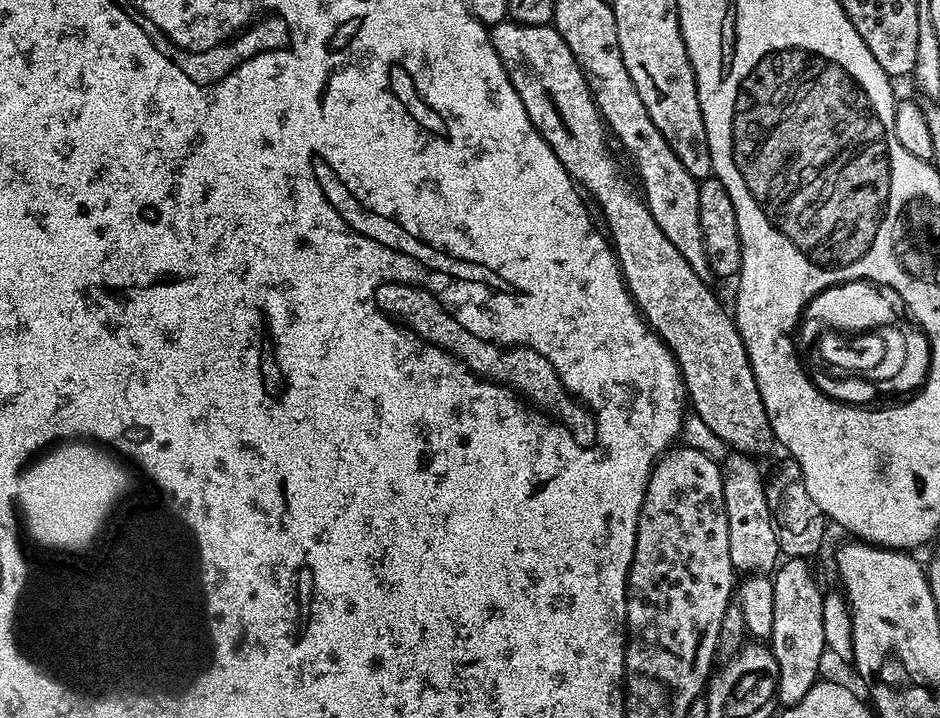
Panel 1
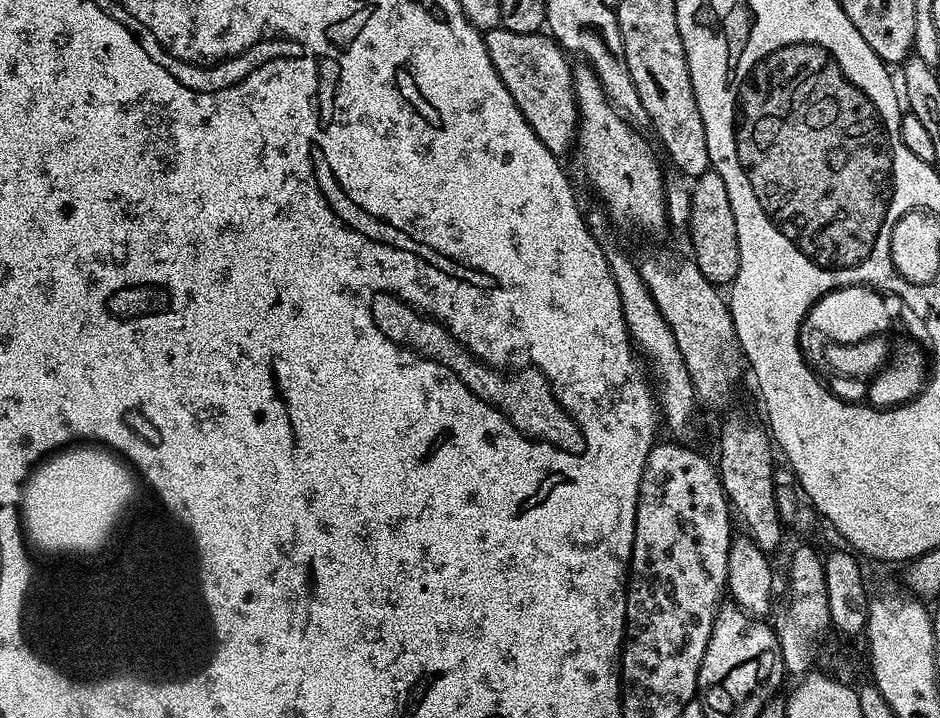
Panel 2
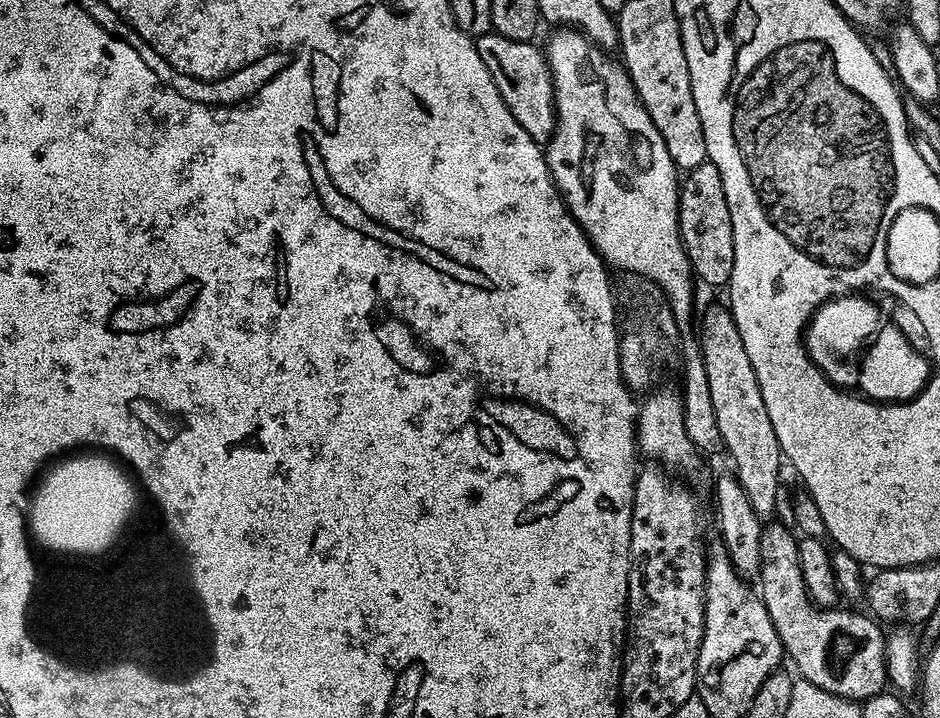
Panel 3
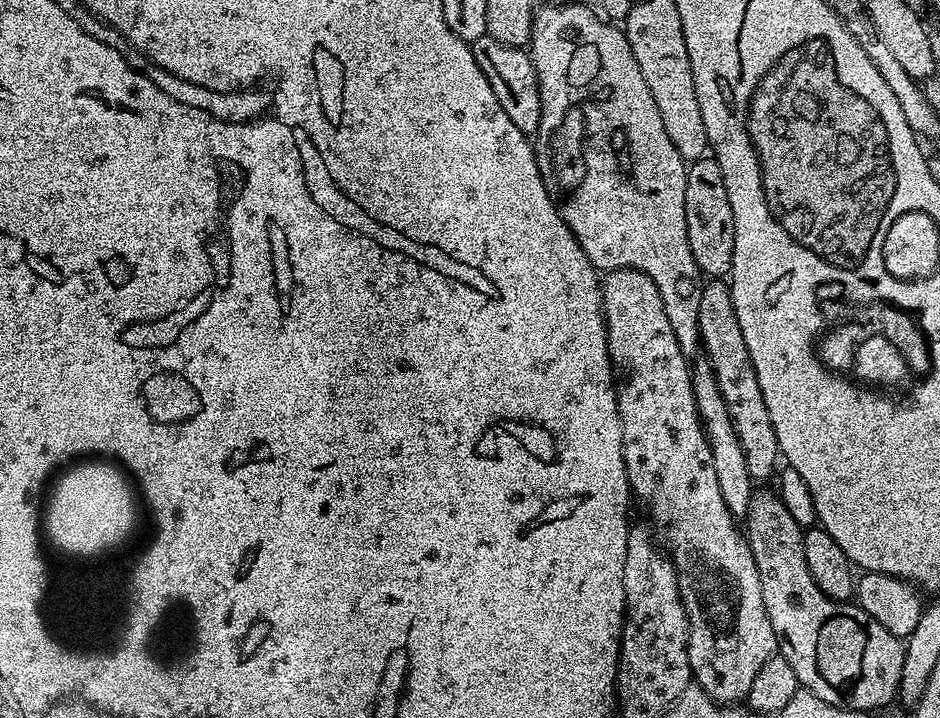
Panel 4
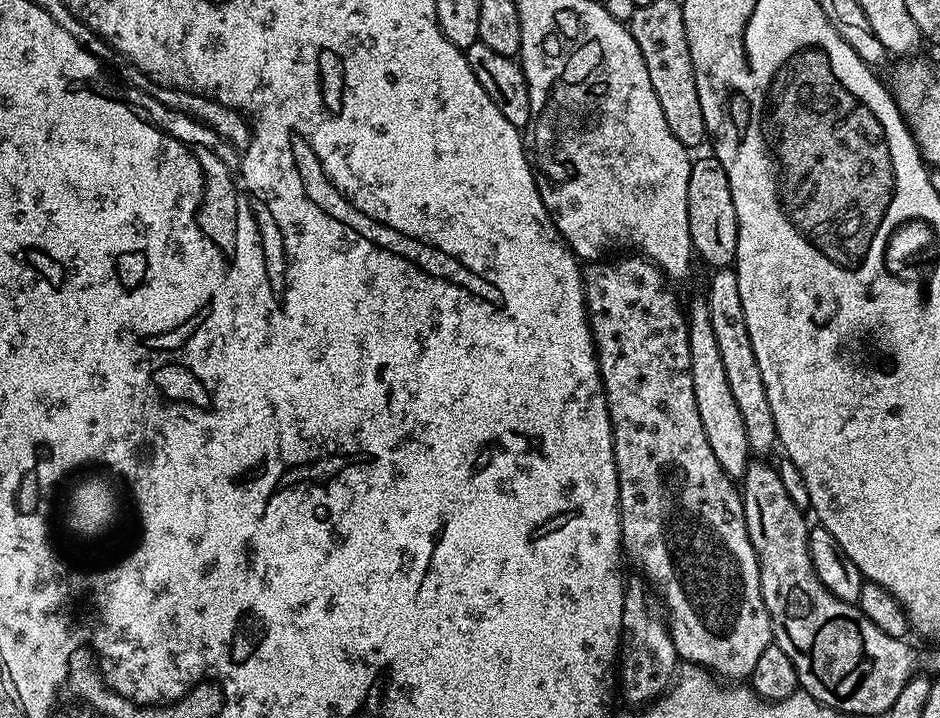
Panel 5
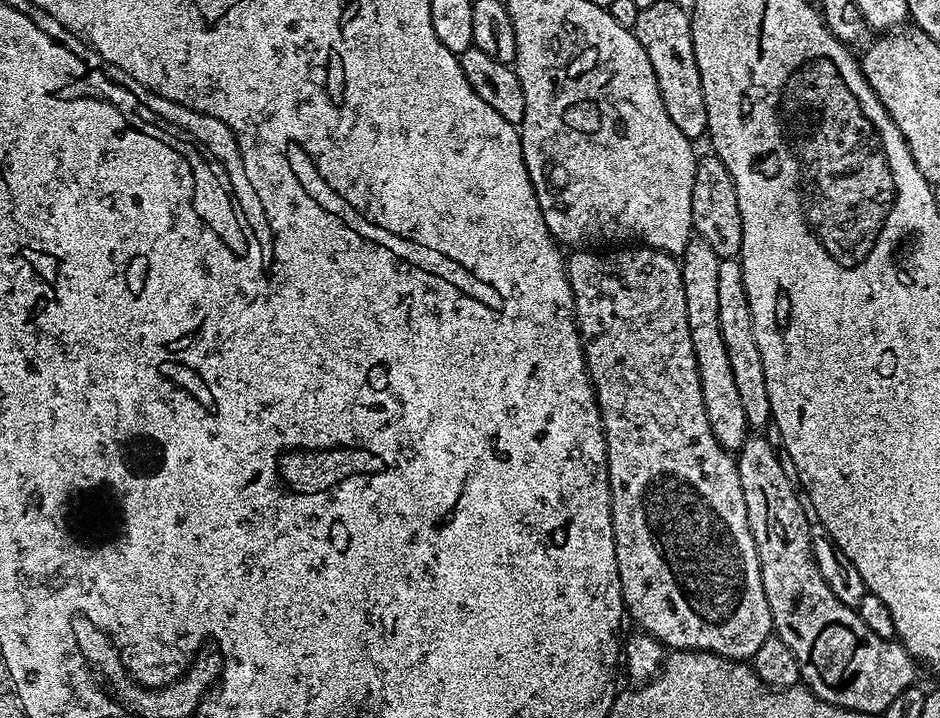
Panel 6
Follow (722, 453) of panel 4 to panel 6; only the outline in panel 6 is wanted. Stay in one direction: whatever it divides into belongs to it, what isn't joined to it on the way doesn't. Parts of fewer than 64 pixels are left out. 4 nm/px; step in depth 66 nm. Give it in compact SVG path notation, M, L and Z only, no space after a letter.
M699 238L688 241L687 248L680 255L682 290L686 290L686 322L690 322L690 342L694 342L694 358L698 362L698 378L702 386L702 402L706 406L706 418L710 418L710 430L728 452L739 453L744 441L750 435L746 410L742 410L742 398L738 395L738 385L734 383L734 373L730 370L730 358L726 358L726 342L722 342L722 329L718 322L718 277L721 257L714 253L709 244Z

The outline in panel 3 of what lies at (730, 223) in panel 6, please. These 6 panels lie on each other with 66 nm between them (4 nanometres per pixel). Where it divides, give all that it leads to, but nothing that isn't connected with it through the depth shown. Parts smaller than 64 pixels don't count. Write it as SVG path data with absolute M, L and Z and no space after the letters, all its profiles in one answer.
M705 162L687 169L685 176L688 177L683 177L680 185L680 237L692 263L695 279L701 285L727 285L734 270L734 226L730 226L730 206L726 206L726 190L722 190L722 174L718 174L718 166Z

